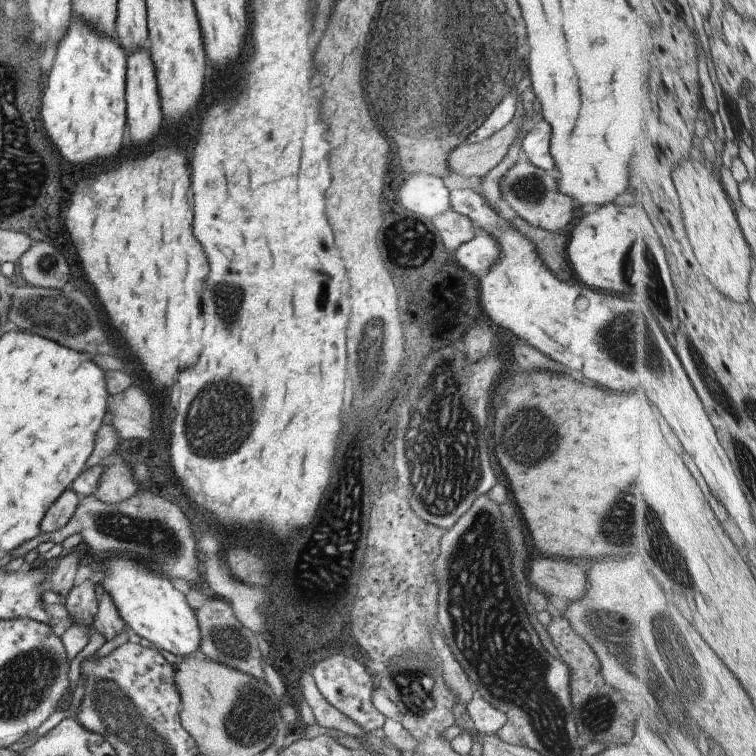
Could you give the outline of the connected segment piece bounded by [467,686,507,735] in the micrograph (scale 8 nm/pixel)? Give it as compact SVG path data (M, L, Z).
M475 686L473 690L473 698L467 704L468 714L472 717L477 729L480 728L482 732L485 731L489 735L497 734L506 725L506 714L476 694Z

